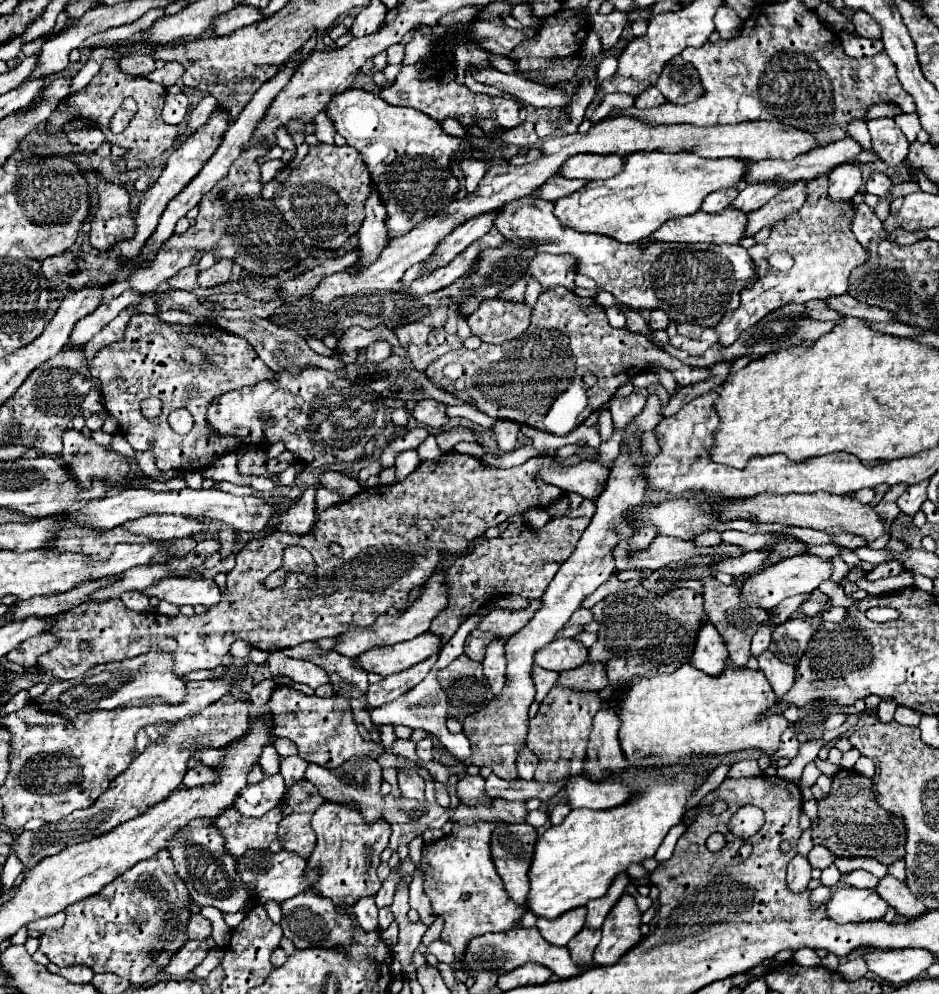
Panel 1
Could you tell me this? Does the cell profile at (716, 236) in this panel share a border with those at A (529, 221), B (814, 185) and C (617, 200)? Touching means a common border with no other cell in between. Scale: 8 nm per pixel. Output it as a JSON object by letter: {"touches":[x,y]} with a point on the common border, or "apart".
{"A":{"touches":[692,242]},"B":"apart","C":{"touches":[670,219]}}

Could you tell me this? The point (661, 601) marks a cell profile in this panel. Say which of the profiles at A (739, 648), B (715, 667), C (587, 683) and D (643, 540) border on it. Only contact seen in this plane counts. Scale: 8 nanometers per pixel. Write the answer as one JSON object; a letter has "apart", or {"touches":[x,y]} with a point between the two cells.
{"A":{"touches":[703,606]},"B":{"touches":[695,638]},"C":{"touches":[603,667]},"D":"apart"}

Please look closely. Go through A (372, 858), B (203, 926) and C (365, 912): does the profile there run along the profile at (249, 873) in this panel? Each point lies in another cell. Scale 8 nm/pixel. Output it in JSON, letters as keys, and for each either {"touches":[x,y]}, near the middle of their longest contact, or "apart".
{"A":{"touches":[316,868]},"B":"apart","C":"apart"}

